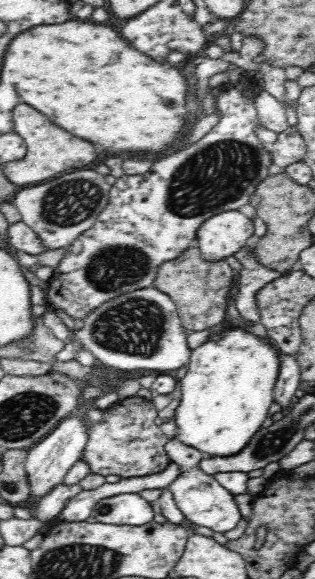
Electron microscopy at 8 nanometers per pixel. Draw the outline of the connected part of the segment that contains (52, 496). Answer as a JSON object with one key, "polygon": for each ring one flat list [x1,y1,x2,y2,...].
{"polygon":[[60,482,53,486,31,508,33,518,42,519,43,521,51,520,51,518,57,519,64,502,81,492,81,490,83,490,83,487,79,483]]}

